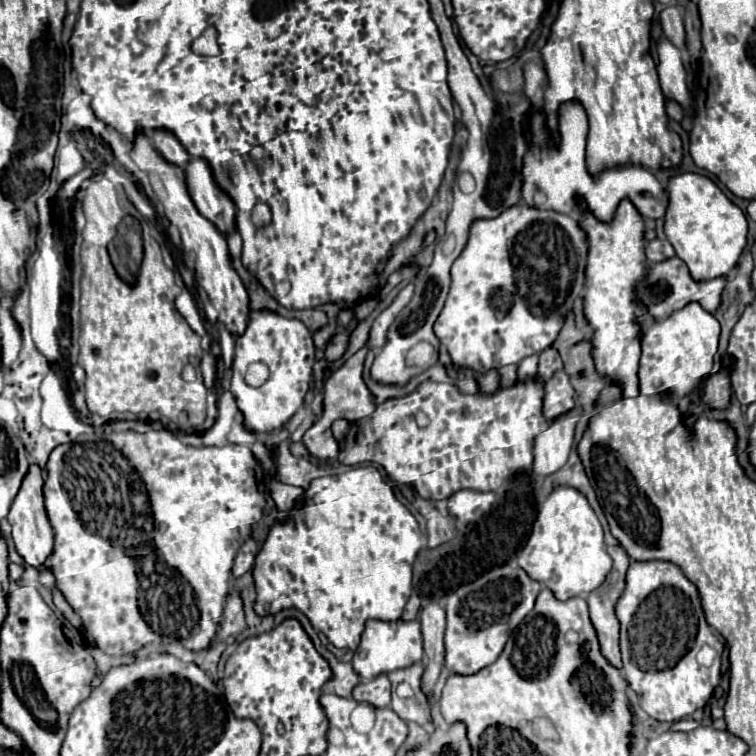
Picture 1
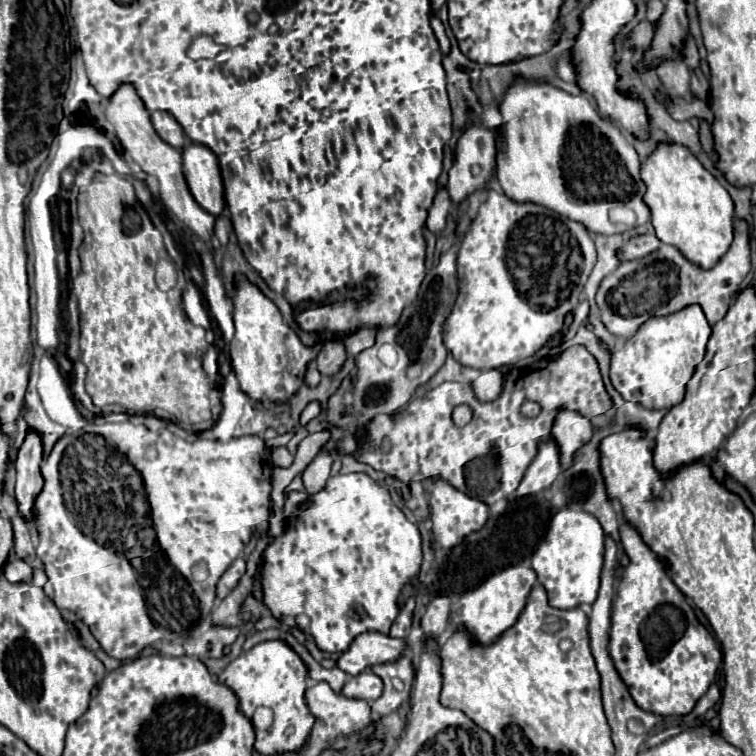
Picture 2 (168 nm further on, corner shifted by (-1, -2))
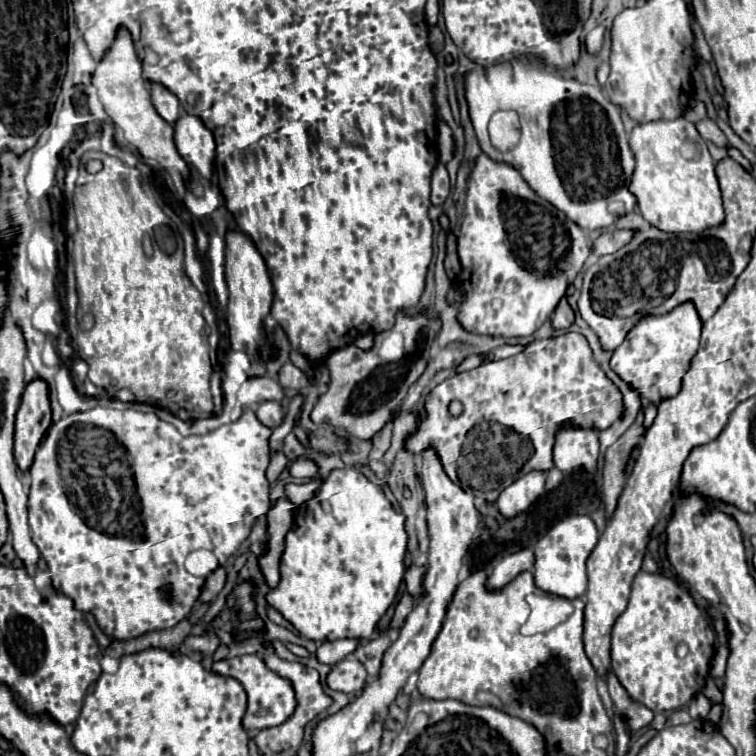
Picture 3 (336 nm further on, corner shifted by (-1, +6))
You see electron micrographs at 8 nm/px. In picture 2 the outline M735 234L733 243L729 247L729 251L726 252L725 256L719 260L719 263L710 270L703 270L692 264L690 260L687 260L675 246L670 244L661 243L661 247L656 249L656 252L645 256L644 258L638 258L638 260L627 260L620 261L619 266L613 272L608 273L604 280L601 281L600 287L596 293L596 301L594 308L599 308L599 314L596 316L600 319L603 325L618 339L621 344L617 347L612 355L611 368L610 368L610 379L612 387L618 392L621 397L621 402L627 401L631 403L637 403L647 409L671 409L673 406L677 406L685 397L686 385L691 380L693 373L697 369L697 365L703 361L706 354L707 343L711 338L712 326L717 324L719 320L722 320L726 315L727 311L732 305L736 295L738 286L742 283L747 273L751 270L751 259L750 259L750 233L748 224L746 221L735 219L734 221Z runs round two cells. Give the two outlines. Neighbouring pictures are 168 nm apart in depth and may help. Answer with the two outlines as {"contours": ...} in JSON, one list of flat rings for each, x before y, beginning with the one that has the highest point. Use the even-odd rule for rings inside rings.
{"contours":[[[735,219,735,234,733,243,729,251,719,260,719,263,710,270,703,270,687,260,675,246,661,243,661,247,656,252,638,258,638,260,620,261,619,266,613,272,608,273,601,281,600,287,596,293,594,308,599,308,599,314,596,316,603,325,618,339,619,342,627,341,635,335,637,329,650,320,652,316,667,316,679,312,691,304,698,304,705,313,707,321,713,326,719,320,722,320,732,305,738,286,742,283,747,273,751,270,750,259,750,233,746,221]],[[698,304,667,316,652,316,631,339,621,342,611,360,610,379,621,402,637,403,647,409,671,409,685,397,686,385,703,361,712,326]]]}

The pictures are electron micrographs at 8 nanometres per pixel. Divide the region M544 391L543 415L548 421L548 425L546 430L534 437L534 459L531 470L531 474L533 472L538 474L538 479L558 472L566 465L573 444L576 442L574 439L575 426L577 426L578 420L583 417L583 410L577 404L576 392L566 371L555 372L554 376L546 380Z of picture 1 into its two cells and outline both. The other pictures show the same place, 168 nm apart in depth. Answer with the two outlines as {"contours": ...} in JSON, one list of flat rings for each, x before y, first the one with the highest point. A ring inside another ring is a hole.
{"contours":[[[566,371,555,372,544,387,543,415,548,423,568,414,577,406,577,397]],[[577,406,560,418,548,423,546,430,534,437,533,467,531,474,545,476,558,472,566,465,575,441,574,429,583,417,581,406]]]}

